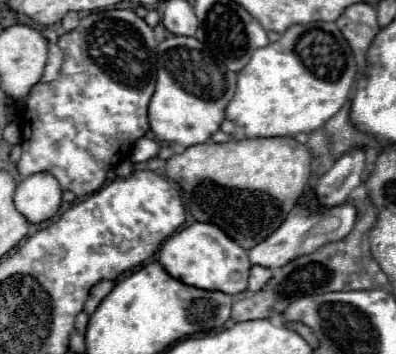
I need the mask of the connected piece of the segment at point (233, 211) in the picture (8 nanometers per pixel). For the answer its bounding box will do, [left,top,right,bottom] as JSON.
[166,137,312,249]

